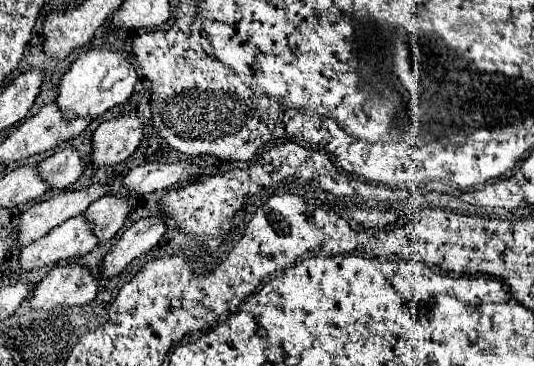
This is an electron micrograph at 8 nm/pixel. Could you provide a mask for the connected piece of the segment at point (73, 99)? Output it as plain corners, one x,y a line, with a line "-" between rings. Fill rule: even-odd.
112,31
102,47
86,49
84,53
80,53
70,71
66,71
66,75
62,77
54,103
60,107
66,121
72,121
76,117
96,119
112,107
124,103
132,95
136,81
136,71
124,53
124,41
120,39
118,31

